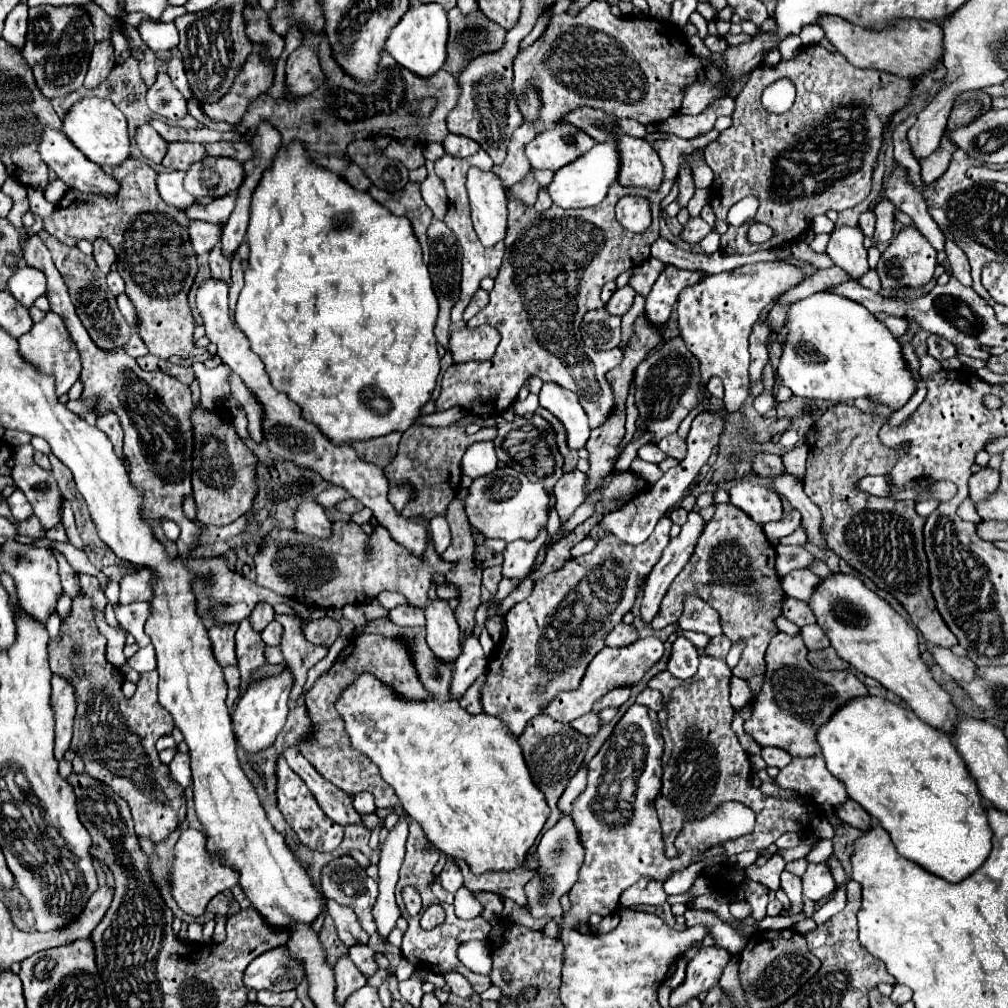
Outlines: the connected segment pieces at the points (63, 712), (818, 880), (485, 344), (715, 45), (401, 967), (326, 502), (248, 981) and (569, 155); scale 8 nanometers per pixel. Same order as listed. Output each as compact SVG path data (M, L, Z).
M53 675L51 685L53 685L51 705L55 709L55 757L61 761L63 753L71 745L77 701L75 701L75 687L71 685L69 679Z
M809 863L807 871L801 879L803 879L803 895L811 901L821 901L837 889L827 865Z
M481 325L475 329L453 331L449 337L449 353L455 363L467 361L487 361L493 357L499 343L499 331L491 325Z
M707 35L705 37L705 45L707 45L707 49L711 49L713 53L723 53L723 51L727 51L727 41L723 39L723 37L719 37L719 35Z
M402 957L395 971L395 976L399 982L404 981L405 979L408 979L412 975L414 969L415 969L415 966L412 963L409 963L407 959Z
M335 487L335 489L329 489L327 493L323 493L323 497L319 497L317 503L323 505L323 507L333 507L333 505L345 501L345 499L349 499L349 493L343 491L341 487Z
M279 945L259 955L245 969L243 983L249 989L269 989L269 991L289 991L305 977L305 967L301 961L291 959L287 945Z
M557 123L553 129L541 131L531 143L527 143L525 153L533 169L557 171L587 153L593 145L595 141L575 125Z

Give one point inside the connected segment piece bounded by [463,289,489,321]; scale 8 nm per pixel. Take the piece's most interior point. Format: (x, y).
(481, 298)

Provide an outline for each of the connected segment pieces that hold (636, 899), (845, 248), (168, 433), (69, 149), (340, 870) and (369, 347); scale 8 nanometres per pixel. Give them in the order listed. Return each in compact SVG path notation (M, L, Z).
M637 881L629 889L625 889L619 897L621 907L637 907L637 905L663 905L667 901L667 893L663 891L663 883L659 881Z
M841 227L831 233L831 239L825 249L831 261L837 267L845 269L853 281L859 281L869 269L863 239L865 235L859 227Z
M25 225L19 227L19 239L25 253L25 263L29 267L35 267L45 273L47 277L47 297L51 311L63 317L71 339L75 341L79 353L81 353L81 383L83 393L81 399L87 407L93 407L93 413L97 417L103 417L105 413L115 413L121 421L121 427L125 431L125 457L131 461L131 483L135 489L143 491L143 503L141 503L141 517L145 521L149 519L161 519L167 517L175 521L181 527L181 541L177 543L179 555L189 557L191 545L197 539L199 525L191 523L183 511L181 503L183 497L191 495L191 391L189 385L183 385L179 379L161 373L161 371L145 371L137 365L133 357L127 357L123 349L99 349L93 339L89 337L87 329L79 321L75 307L69 299L67 285L61 277L61 273L55 269L55 263L51 259L49 249L43 245L43 241L37 235L25 235Z
M45 129L41 135L41 145L39 145L39 153L41 159L49 165L49 169L69 187L69 189L77 189L81 193L95 193L95 195L115 195L119 191L119 181L115 177L111 177L109 173L105 173L97 163L89 161L79 149L75 149L75 145L69 145L67 137L63 135L63 131L55 131L55 129Z
M341 855L321 869L321 893L339 905L351 907L369 935L377 933L371 915L377 897L377 883L367 877L365 869L351 855Z
M291 141L289 145L277 149L271 167L263 173L253 193L251 219L245 237L249 245L249 269L245 271L245 285L237 301L235 321L249 339L251 351L257 353L265 363L271 385L277 391L287 393L287 397L303 409L307 421L315 421L331 441L341 443L381 437L391 431L407 431L413 425L415 417L419 417L421 407L429 401L439 375L439 355L433 335L433 325L437 319L437 297L431 287L427 265L423 263L421 243L411 229L411 221L407 221L407 217L393 215L369 193L353 189L341 175L313 163L303 141Z

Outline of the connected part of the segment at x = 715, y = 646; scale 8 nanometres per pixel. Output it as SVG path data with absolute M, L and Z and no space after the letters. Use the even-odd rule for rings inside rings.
M717 635L709 639L709 643L703 647L703 651L711 657L727 657L727 651L731 647L731 641L725 635Z

